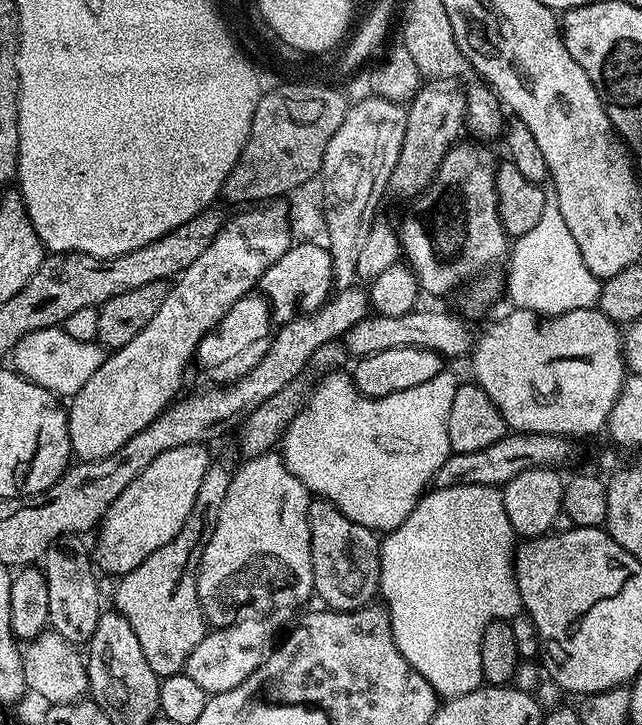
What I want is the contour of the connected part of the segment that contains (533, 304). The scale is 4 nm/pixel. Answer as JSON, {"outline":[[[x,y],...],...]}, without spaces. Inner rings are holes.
{"outline":[[[554,202],[545,203],[542,218],[538,218],[534,230],[526,230],[526,234],[515,237],[507,264],[506,296],[512,299],[512,308],[530,310],[540,316],[561,316],[570,310],[595,308],[599,305],[602,281],[582,260],[582,250],[578,250],[578,242],[574,242],[574,234],[570,234],[570,226],[566,226],[566,218],[562,218],[562,210],[558,210]]]}

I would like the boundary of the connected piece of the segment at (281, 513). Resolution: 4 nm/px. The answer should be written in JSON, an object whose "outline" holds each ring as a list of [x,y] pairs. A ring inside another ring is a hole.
{"outline":[[[273,450],[264,452],[260,456],[254,456],[243,461],[241,468],[237,467],[232,473],[232,481],[226,494],[226,502],[222,502],[222,510],[218,514],[218,526],[214,534],[210,534],[210,542],[206,542],[206,550],[202,550],[202,562],[196,575],[198,582],[198,602],[202,606],[202,614],[205,621],[213,629],[225,628],[236,623],[240,612],[247,604],[273,604],[276,608],[296,608],[304,604],[308,599],[313,599],[314,589],[312,587],[312,535],[310,534],[310,522],[308,521],[308,506],[310,493],[308,487],[301,480],[294,478],[290,470],[284,464],[281,453]]]}

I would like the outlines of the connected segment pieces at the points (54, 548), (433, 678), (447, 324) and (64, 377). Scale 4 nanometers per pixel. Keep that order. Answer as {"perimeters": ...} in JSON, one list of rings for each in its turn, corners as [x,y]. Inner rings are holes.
{"perimeters":[[[[79,535],[56,539],[47,548],[42,561],[42,571],[49,587],[49,627],[77,646],[85,645],[91,640],[102,611],[100,590],[94,576],[94,562],[89,547],[87,550],[81,540],[83,539]]],[[[471,484],[470,486],[450,486],[449,488],[433,487],[431,491],[420,497],[410,518],[406,518],[406,522],[402,522],[402,526],[398,526],[380,540],[379,595],[387,607],[388,617],[392,619],[394,642],[406,658],[406,662],[410,662],[410,666],[414,666],[414,670],[418,670],[418,674],[422,674],[422,678],[434,688],[437,697],[451,698],[470,694],[475,688],[479,688],[485,683],[482,674],[482,634],[486,630],[486,626],[490,626],[490,622],[495,620],[511,621],[513,616],[521,615],[522,612],[514,563],[517,547],[516,531],[510,526],[510,518],[506,518],[503,491],[491,484]]],[[[413,310],[406,314],[398,314],[398,318],[370,314],[365,320],[353,326],[342,338],[349,357],[363,358],[382,354],[382,350],[398,350],[399,348],[425,348],[438,353],[441,358],[467,357],[471,353],[474,347],[474,332],[472,336],[471,330],[468,329],[469,321],[463,315],[455,311],[454,313],[420,311]]],[[[60,326],[26,334],[10,353],[11,367],[17,374],[42,386],[57,398],[75,396],[78,390],[82,390],[82,386],[86,386],[86,382],[90,382],[94,370],[98,370],[105,359],[105,349],[96,340],[78,342],[78,338],[70,338],[70,334],[66,334]]]]}

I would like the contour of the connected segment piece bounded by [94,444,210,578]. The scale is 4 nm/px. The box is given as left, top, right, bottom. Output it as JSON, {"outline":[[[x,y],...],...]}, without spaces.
{"outline":[[[203,444],[166,450],[166,454],[158,454],[158,458],[154,458],[154,462],[150,462],[150,466],[146,466],[146,470],[142,470],[142,474],[138,474],[122,494],[118,494],[95,533],[94,560],[100,572],[109,572],[112,578],[125,576],[146,562],[154,550],[166,546],[170,538],[179,534],[186,518],[194,510],[198,486],[202,486],[202,478],[206,478],[210,463],[208,450]]]}

